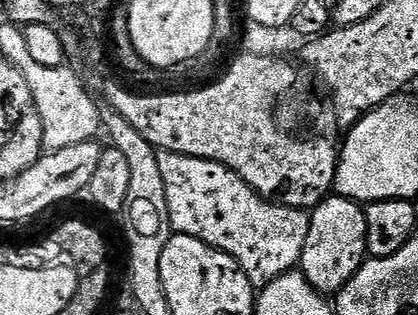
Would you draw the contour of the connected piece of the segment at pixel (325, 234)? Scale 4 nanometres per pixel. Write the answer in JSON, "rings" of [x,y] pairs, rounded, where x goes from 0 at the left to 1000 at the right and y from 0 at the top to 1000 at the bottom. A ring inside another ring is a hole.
{"rings":[[[787,616],[768,648],[744,663],[739,740],[722,781],[715,860],[751,908],[751,921],[778,946],[801,943],[847,883],[880,813],[876,781],[876,679],[871,660],[830,622]]]}

